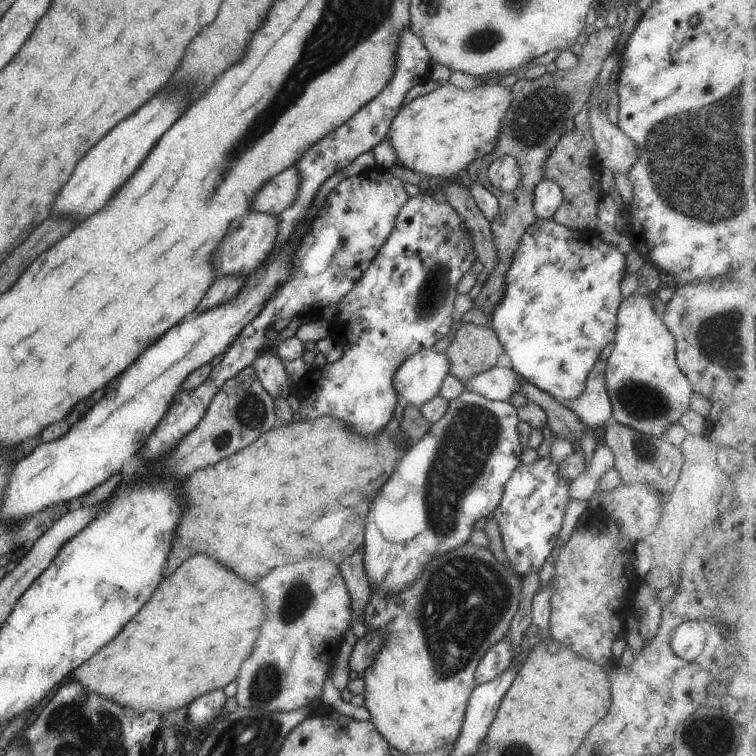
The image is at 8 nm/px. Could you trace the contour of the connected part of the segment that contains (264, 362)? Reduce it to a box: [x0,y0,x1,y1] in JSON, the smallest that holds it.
[250,350,292,399]

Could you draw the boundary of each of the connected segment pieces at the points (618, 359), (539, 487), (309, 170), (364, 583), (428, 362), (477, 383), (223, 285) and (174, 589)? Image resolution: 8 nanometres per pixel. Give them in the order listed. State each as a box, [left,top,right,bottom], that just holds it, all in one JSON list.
[[605,293,693,437],[493,457,569,578],[275,28,432,248],[340,548,371,623],[393,347,449,407],[462,366,522,401],[191,275,245,317],[71,554,265,715]]

